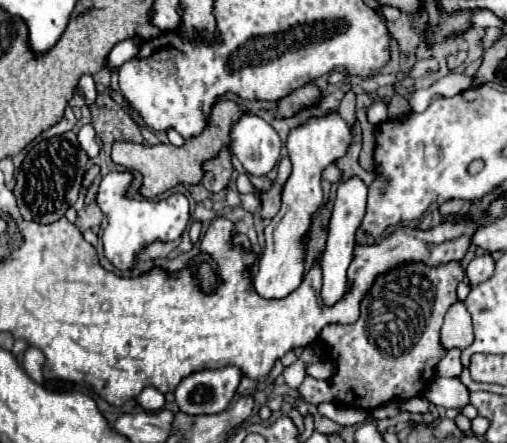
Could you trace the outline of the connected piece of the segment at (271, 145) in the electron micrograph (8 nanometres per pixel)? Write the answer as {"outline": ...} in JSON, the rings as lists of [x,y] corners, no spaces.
{"outline":[[[255,114],[241,116],[231,130],[231,152],[251,176],[269,174],[279,162],[281,142],[269,122]]]}

